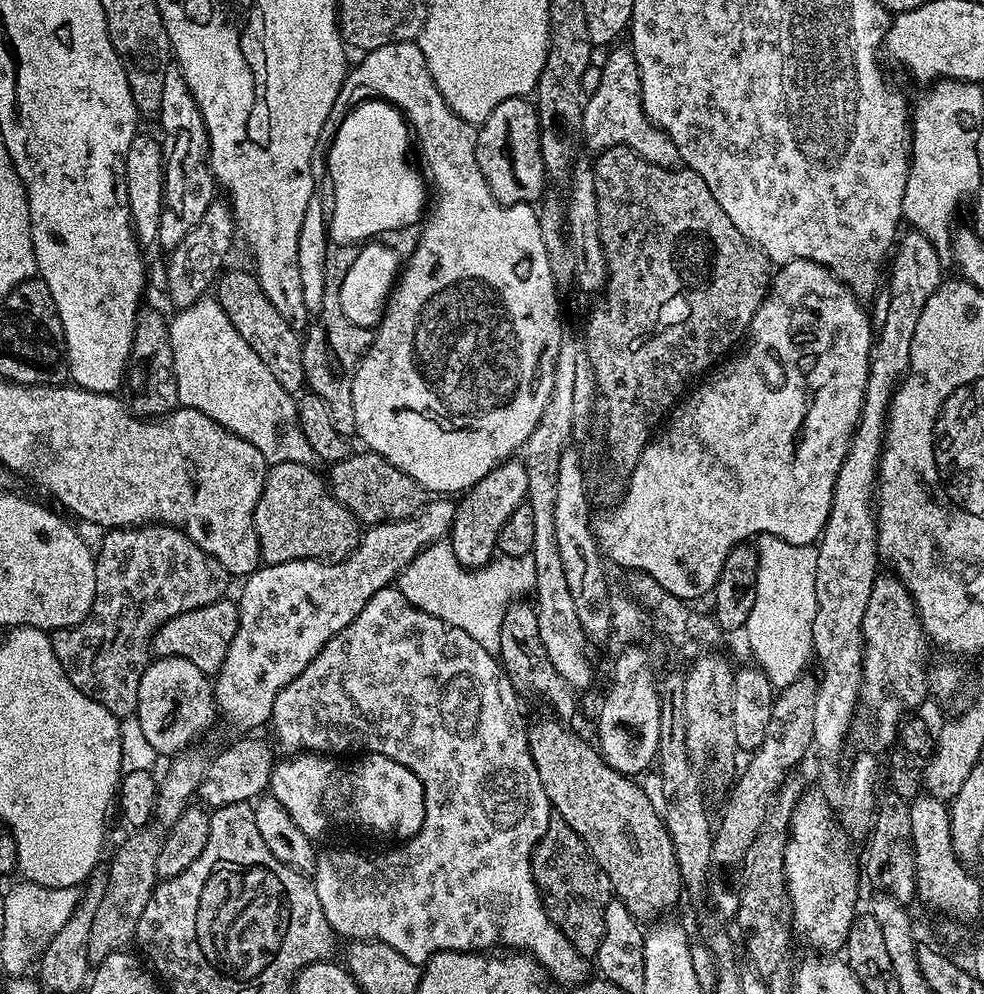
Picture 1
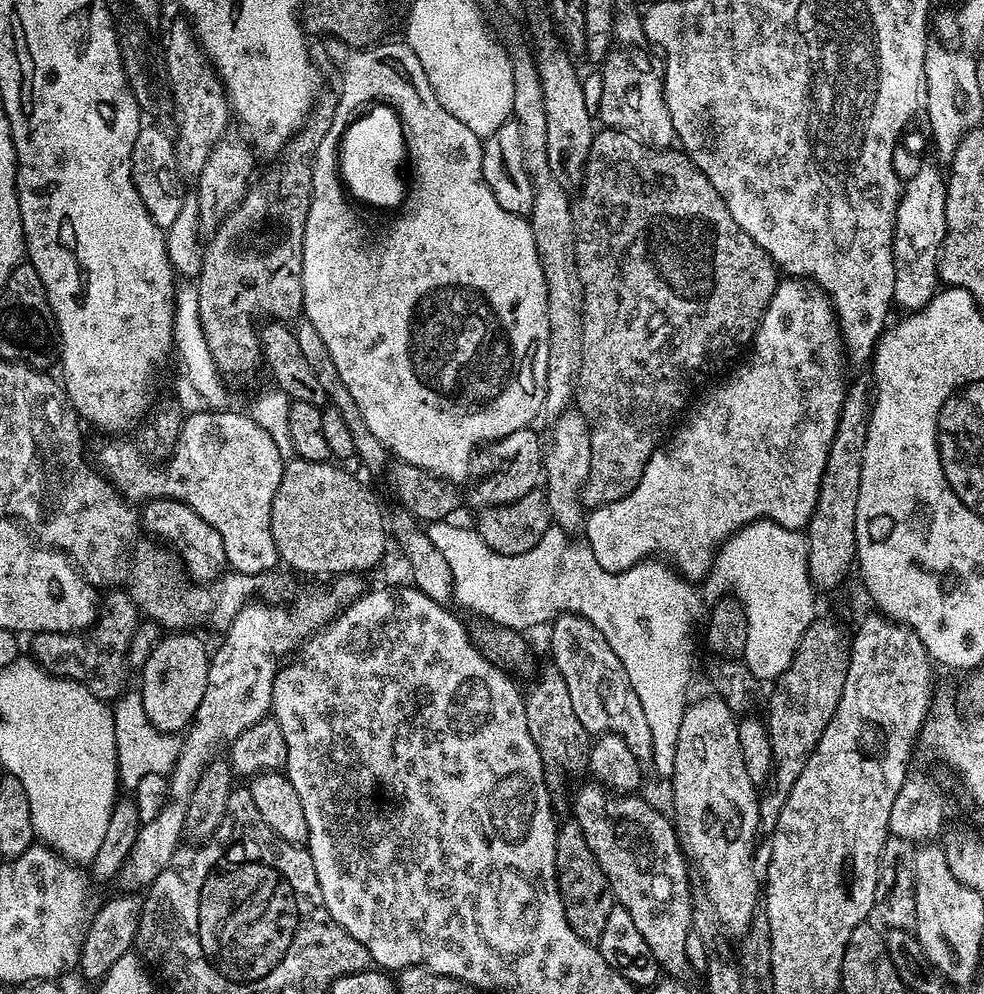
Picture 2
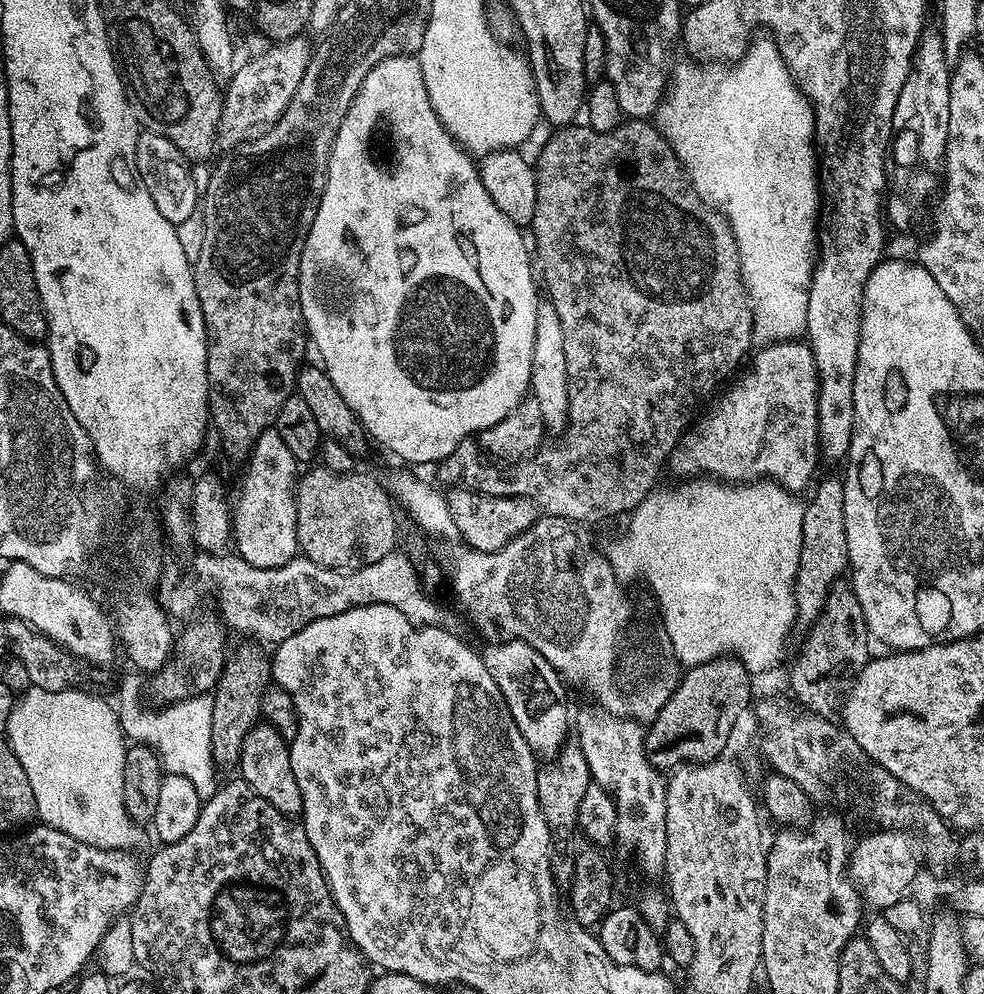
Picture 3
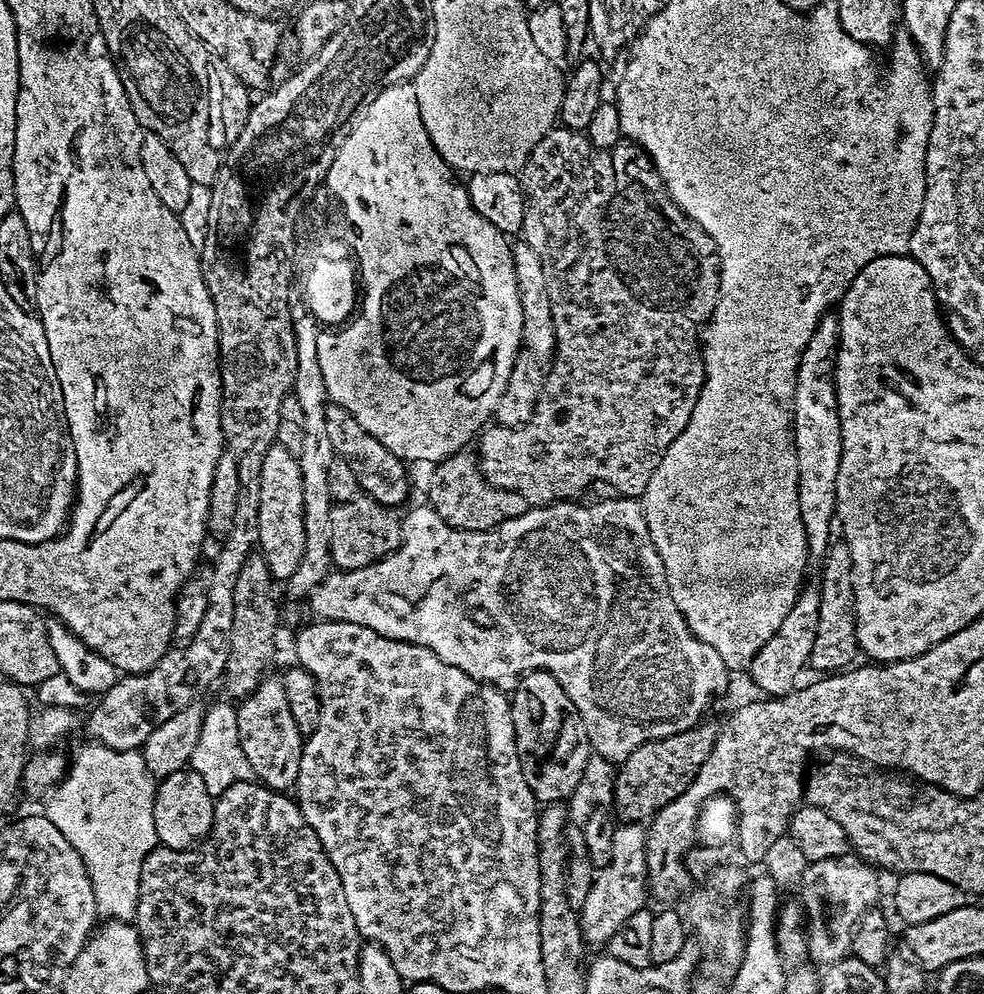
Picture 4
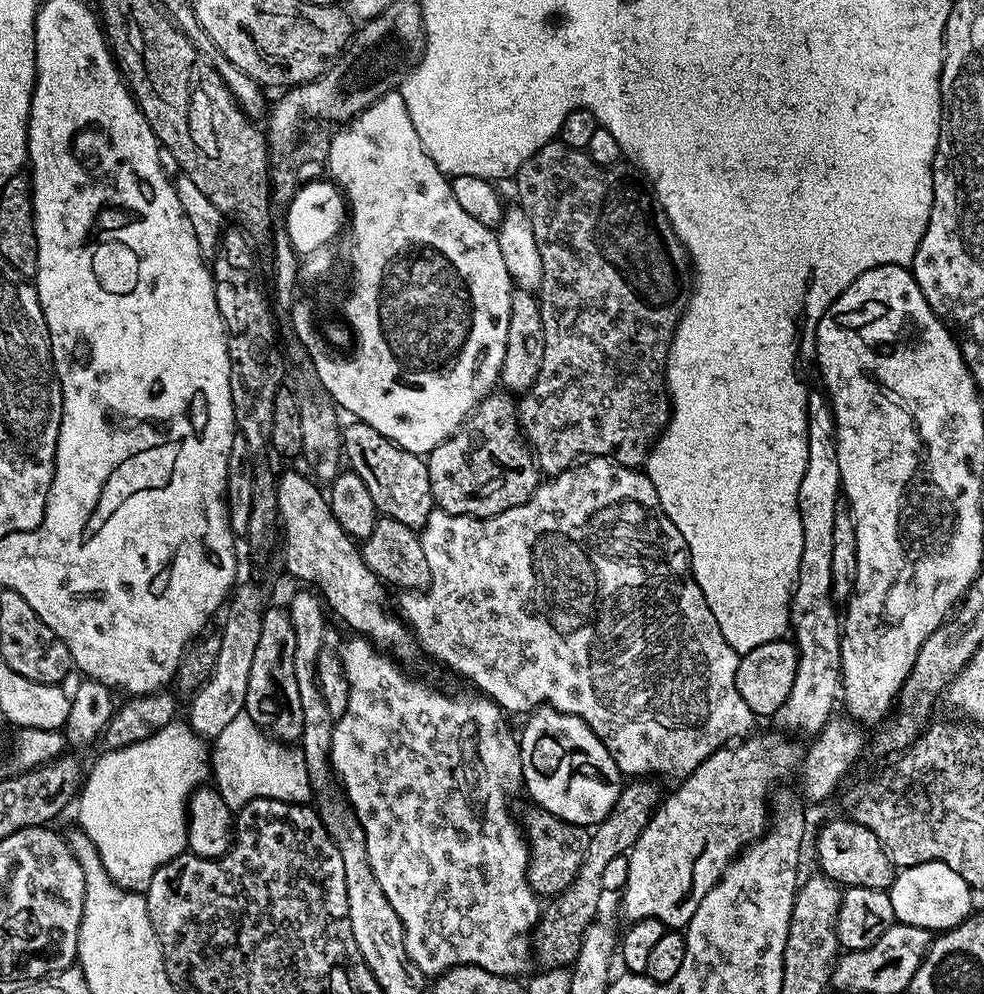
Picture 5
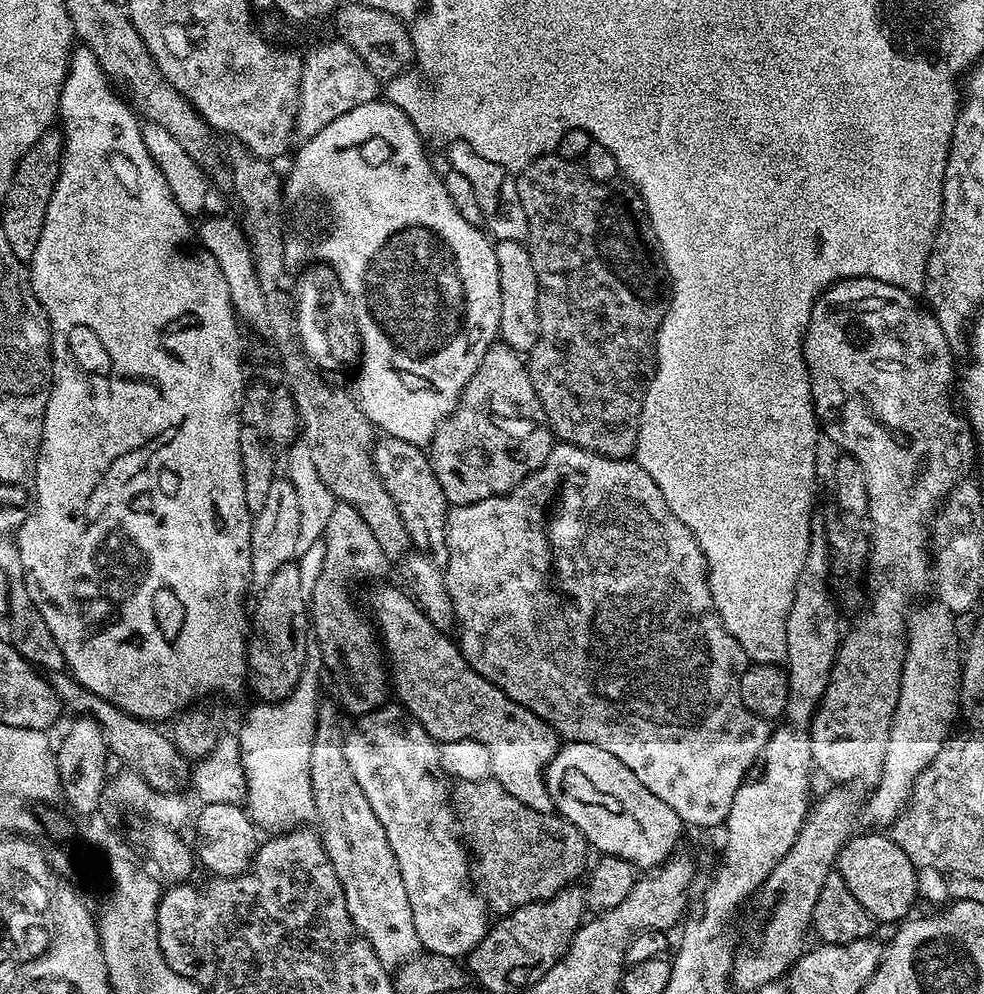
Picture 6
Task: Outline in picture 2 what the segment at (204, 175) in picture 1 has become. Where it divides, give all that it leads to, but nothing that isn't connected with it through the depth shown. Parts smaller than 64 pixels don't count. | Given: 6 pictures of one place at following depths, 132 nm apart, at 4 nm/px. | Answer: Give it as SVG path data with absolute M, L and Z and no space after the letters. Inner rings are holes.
M179 18L172 24L172 29L168 32L168 41L164 44L164 72L168 75L168 88L172 91L172 104L176 107L176 132L174 131L174 143L176 146L176 167L179 175L199 177L202 166L210 158L210 150L218 141L225 139L230 124L230 105L228 95L224 92L224 83L220 81L220 76L216 69L212 67L211 60L200 47L200 41L196 38L196 32L192 29L191 23L187 19Z

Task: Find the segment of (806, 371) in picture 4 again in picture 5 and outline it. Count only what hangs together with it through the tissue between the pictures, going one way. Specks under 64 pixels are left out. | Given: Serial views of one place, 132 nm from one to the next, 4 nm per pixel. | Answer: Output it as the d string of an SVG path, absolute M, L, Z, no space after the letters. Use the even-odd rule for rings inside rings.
M820 390L809 391L808 394L808 453L806 454L806 474L802 474L802 486L798 486L798 518L802 518L802 558L798 566L798 574L796 575L796 582L792 590L792 603L790 605L790 636L797 648L797 673L794 677L794 684L790 689L789 697L786 702L783 702L781 708L776 712L774 723L785 733L797 732L800 736L808 736L807 738L815 737L817 732L821 732L826 722L832 718L834 709L832 707L838 704L838 697L841 695L842 689L840 687L840 637L842 635L842 620L838 615L836 616L836 608L838 608L838 601L832 597L832 575L830 574L830 557L834 550L834 514L836 509L842 504L842 489L840 486L840 471L838 470L838 450L836 449L836 423L832 414L832 403L828 401L827 395Z

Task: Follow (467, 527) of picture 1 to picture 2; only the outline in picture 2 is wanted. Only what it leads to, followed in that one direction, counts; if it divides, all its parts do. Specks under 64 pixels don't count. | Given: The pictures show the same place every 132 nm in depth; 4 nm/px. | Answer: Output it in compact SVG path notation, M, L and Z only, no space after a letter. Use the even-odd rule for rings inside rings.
M529 426L514 430L514 434L493 440L483 449L485 452L480 464L484 467L484 473L481 474L476 489L466 496L466 504L473 510L491 508L493 504L512 504L518 498L537 491L542 480L545 449L534 429L535 427Z

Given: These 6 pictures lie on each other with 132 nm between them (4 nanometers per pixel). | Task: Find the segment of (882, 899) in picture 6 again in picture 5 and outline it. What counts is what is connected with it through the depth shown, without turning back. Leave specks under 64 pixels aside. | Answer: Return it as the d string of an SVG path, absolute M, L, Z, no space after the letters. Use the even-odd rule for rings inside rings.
M851 818L832 820L821 828L816 836L816 860L820 863L819 871L844 888L888 890L898 873L882 842L874 838L865 824Z

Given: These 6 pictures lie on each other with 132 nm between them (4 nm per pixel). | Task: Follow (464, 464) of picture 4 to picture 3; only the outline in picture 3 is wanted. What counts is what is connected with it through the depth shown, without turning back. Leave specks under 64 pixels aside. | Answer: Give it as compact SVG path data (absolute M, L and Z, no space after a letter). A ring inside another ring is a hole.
M456 486L447 493L450 518L454 518L457 537L465 540L467 547L474 552L502 550L506 542L518 538L538 518L534 502L517 496L484 496L470 488Z

